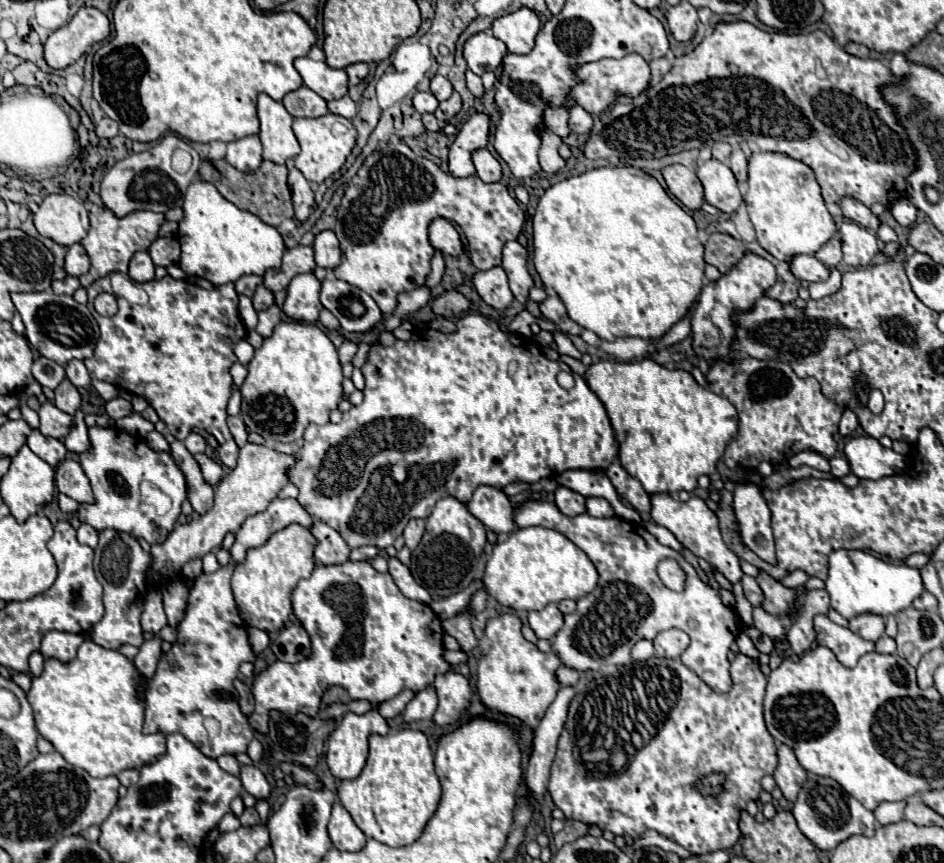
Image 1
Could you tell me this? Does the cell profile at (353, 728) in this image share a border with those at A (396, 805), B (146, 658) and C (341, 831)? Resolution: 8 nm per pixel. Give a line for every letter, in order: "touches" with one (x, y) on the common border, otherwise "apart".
A: touches (367, 755)
B: apart
C: apart

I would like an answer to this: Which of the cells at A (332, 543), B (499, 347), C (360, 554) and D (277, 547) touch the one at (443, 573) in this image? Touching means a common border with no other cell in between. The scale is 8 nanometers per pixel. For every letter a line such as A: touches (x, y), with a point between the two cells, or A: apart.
A: apart
B: touches (444, 498)
C: apart
D: apart

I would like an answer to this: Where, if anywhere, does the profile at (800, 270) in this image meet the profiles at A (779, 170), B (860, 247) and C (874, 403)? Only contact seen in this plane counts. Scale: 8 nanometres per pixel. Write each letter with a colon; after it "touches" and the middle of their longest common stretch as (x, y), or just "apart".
A: touches (801, 254)
B: apart
C: apart

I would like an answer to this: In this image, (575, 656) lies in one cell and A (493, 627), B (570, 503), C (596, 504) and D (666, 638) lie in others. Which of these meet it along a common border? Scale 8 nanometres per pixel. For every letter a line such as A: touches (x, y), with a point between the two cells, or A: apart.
A: touches (559, 656)
B: touches (567, 514)
C: touches (598, 516)
D: touches (679, 630)

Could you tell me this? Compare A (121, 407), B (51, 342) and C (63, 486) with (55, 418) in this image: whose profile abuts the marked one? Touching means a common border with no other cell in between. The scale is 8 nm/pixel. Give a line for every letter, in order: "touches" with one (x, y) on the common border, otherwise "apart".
A: apart
B: apart
C: apart

